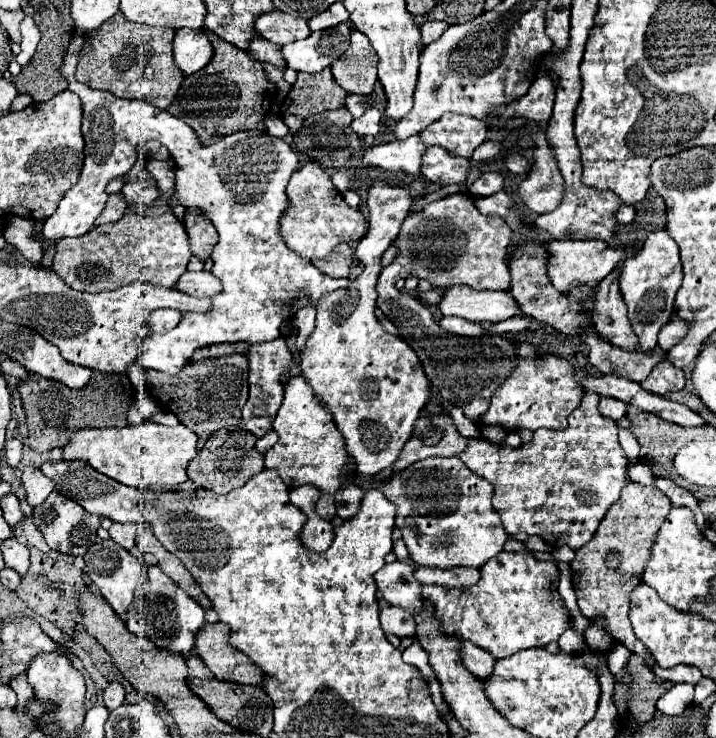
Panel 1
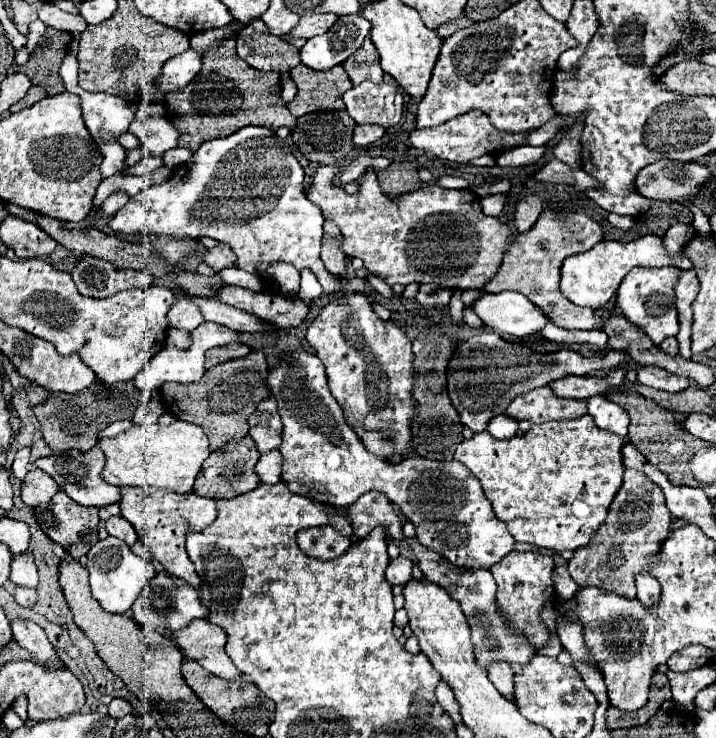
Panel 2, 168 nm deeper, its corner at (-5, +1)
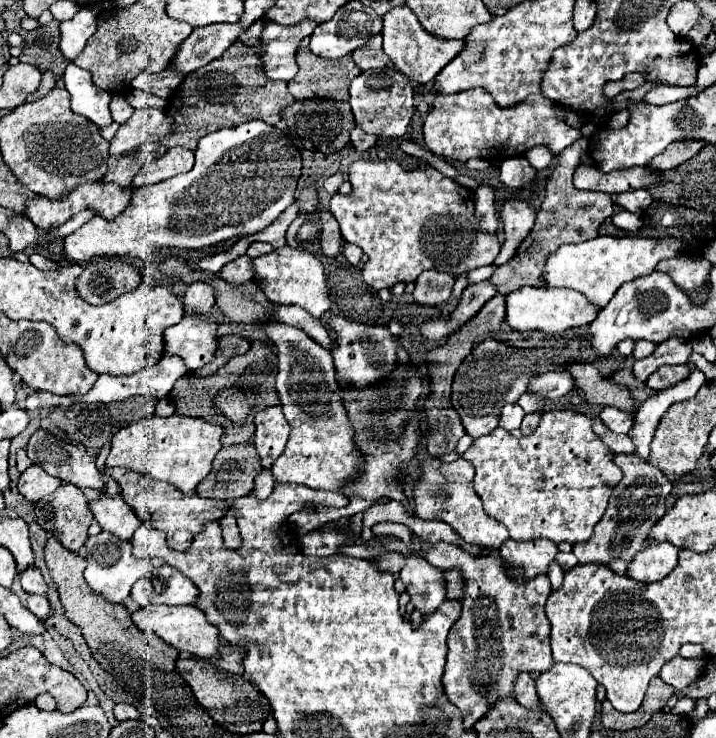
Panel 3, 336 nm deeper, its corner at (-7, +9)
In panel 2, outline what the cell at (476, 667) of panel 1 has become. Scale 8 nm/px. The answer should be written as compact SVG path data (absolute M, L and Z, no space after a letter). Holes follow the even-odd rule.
M496 663L488 667L488 677L494 687L510 701L514 701L514 671L508 663Z

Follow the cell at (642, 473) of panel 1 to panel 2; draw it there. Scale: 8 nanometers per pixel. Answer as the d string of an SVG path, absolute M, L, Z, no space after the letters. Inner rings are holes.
M626 441L624 447L622 447L622 463L624 463L624 467L628 467L628 469L638 469L638 471L642 471L642 469L644 469L644 455L642 455L630 441Z

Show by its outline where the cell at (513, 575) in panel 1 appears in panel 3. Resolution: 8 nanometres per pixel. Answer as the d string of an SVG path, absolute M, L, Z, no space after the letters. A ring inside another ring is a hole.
M548 539L538 541L506 541L500 547L500 557L504 565L512 565L514 569L524 569L524 577L520 577L520 585L528 583L536 575L546 575L550 563L556 559L558 545Z

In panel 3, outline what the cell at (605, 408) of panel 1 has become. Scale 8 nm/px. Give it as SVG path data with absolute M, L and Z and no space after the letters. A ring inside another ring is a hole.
M604 407L602 413L600 413L600 419L610 431L620 433L620 435L626 435L632 429L632 423L634 423L628 413L624 413L616 407Z

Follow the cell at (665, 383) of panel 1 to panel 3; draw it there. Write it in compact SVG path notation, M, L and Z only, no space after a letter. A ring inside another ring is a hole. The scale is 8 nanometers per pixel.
M664 365L648 377L646 385L652 387L652 389L662 391L662 389L668 389L668 387L684 381L688 377L688 373L690 371L688 371L686 365Z

